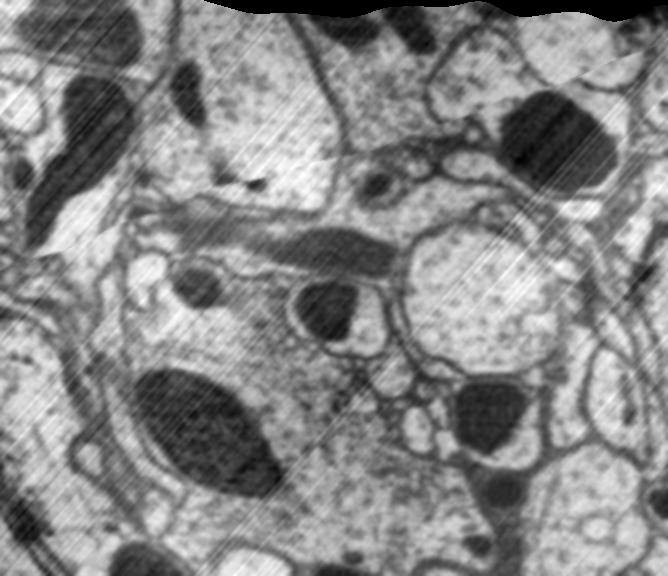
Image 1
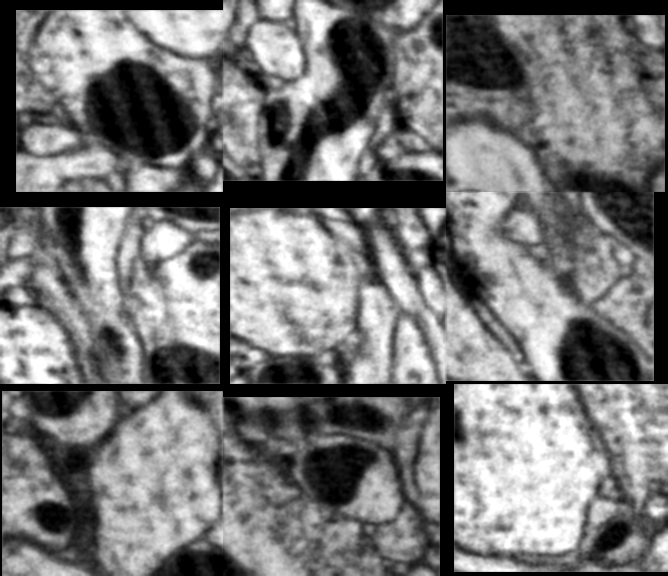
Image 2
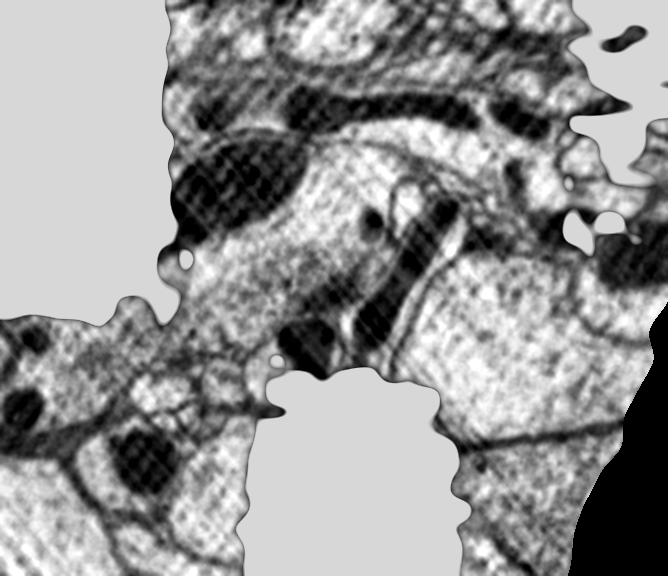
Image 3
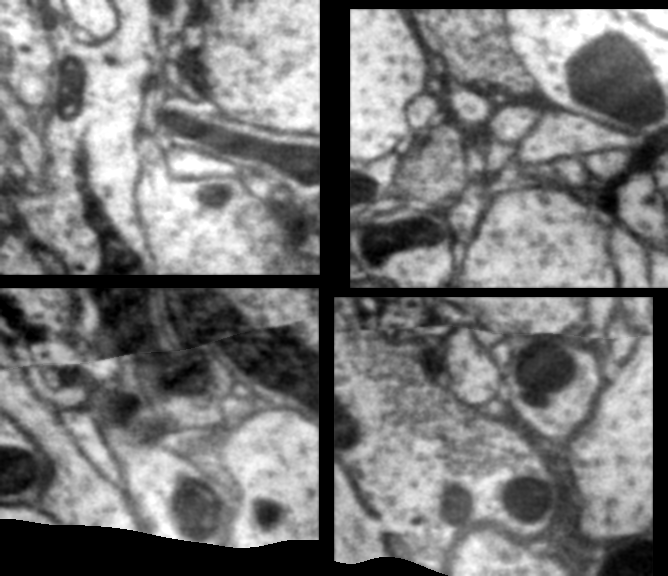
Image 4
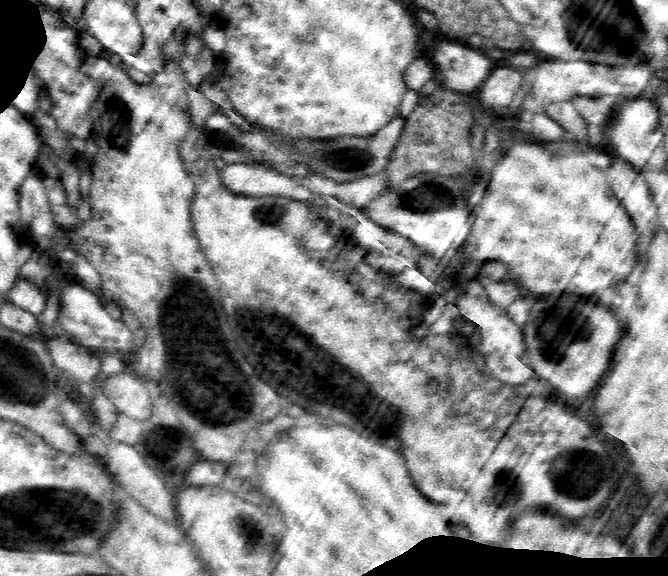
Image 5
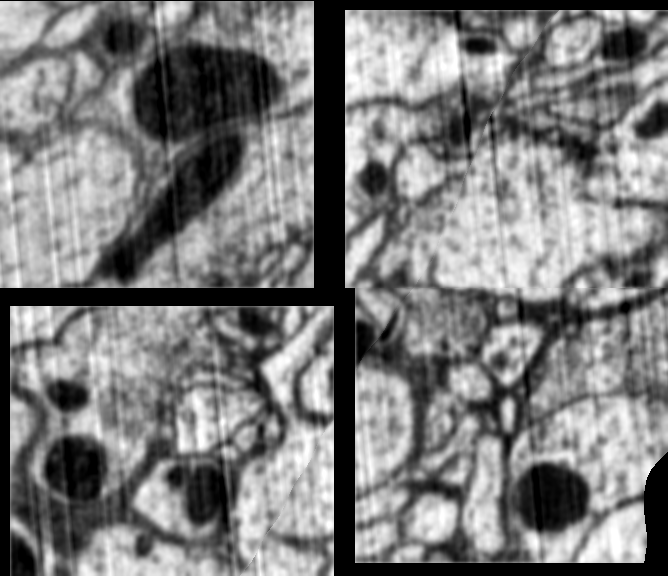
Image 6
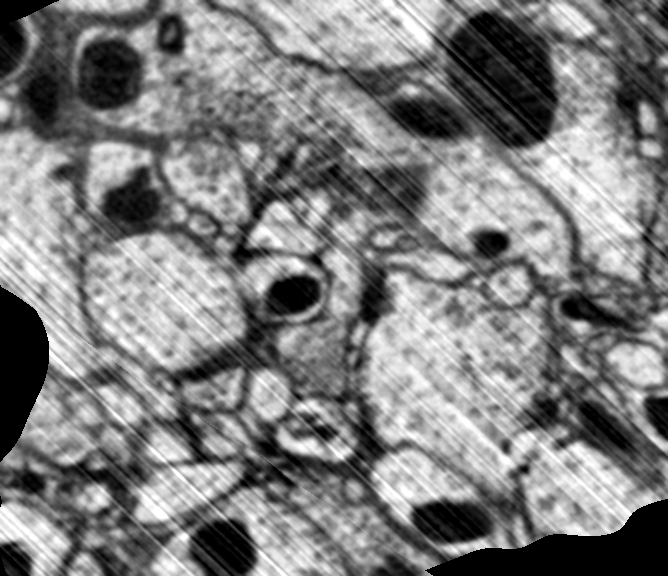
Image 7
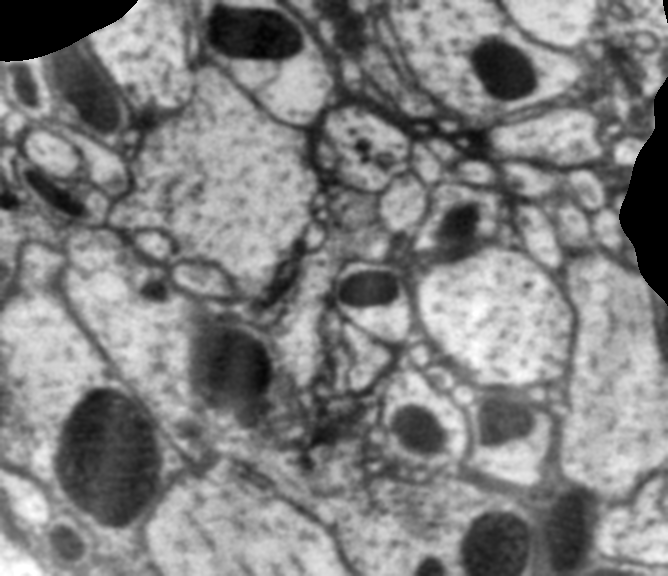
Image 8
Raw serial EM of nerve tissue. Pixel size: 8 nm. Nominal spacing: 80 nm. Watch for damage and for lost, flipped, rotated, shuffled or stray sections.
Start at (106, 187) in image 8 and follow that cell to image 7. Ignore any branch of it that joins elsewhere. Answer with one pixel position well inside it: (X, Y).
(570, 356)

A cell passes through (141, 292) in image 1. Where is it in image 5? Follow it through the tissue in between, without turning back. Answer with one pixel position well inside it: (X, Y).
(253, 178)

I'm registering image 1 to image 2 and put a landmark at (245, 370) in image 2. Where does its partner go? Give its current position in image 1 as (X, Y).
(446, 395)

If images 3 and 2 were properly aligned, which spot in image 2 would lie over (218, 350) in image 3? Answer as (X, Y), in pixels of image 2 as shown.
(368, 556)

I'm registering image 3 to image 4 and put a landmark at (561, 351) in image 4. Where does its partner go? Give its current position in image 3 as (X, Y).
(148, 484)

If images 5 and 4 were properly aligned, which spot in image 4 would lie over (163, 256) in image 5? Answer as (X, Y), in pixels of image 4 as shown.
(102, 230)

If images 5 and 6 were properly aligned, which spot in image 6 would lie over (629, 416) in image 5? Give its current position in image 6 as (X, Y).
(113, 547)

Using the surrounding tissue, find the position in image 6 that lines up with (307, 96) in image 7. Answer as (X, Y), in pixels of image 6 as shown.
(135, 275)

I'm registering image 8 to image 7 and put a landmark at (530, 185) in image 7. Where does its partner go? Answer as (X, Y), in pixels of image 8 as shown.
(108, 342)

